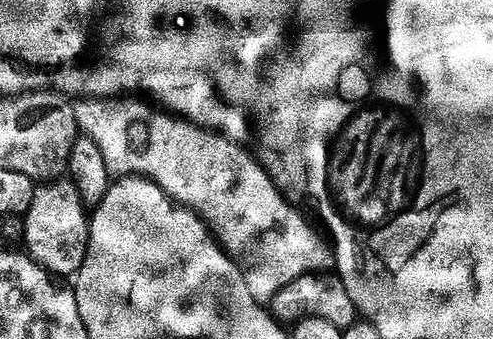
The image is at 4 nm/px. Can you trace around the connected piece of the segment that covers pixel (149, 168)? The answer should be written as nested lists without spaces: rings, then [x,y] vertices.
[[[82,95],[73,102],[74,117],[82,117],[78,127],[81,136],[92,139],[104,155],[104,167],[115,178],[131,175],[145,175],[161,187],[173,201],[186,205],[201,217],[210,228],[215,241],[225,253],[240,267],[248,291],[257,301],[266,303],[284,283],[300,279],[300,275],[320,273],[334,269],[334,255],[323,234],[313,229],[304,216],[303,210],[293,206],[282,192],[272,183],[272,179],[262,168],[261,161],[249,148],[226,136],[221,131],[207,129],[187,121],[169,111],[153,113],[146,101],[137,101],[134,95],[95,96]]]

